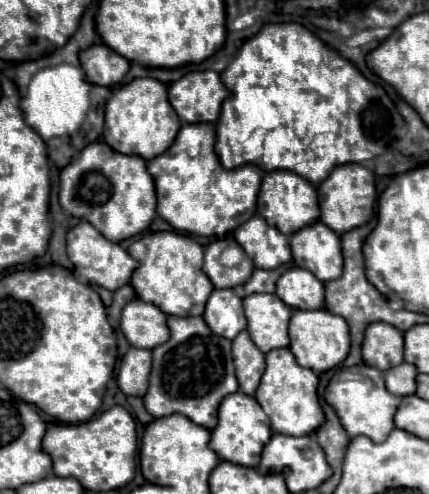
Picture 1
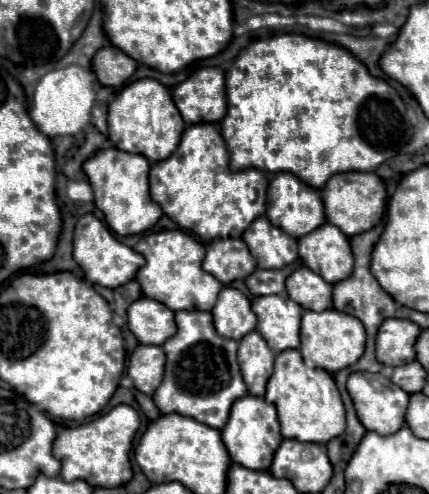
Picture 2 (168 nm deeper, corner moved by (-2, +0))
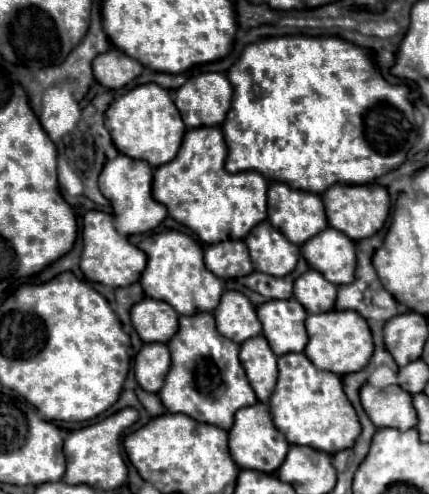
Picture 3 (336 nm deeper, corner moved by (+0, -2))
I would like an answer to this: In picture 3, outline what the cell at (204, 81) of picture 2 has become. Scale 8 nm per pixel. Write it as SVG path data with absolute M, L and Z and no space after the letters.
M201 73L179 87L173 97L185 125L191 129L223 123L229 111L231 95L233 87L229 87L229 79L225 75Z

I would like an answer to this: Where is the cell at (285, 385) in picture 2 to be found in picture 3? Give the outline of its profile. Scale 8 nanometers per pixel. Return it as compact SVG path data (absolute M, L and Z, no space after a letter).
M285 353L277 363L279 381L269 401L269 413L285 439L291 445L311 445L329 455L353 447L361 435L361 423L343 391L341 377L317 369L305 353Z

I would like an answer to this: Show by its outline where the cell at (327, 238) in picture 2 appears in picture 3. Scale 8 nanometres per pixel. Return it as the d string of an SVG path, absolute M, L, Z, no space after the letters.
M327 227L309 239L303 245L303 257L335 285L345 285L355 279L355 243L333 227Z

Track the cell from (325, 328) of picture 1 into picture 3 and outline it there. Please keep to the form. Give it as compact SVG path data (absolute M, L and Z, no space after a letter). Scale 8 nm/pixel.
M327 311L327 313L309 315L305 325L309 335L305 355L313 361L317 369L333 371L337 375L347 375L367 367L373 355L373 337L369 325L361 315L357 315L357 311Z

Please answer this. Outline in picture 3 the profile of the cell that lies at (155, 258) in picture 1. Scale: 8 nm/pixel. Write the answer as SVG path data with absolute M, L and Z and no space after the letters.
M179 231L153 233L139 243L149 257L141 275L141 285L147 297L167 301L181 315L195 315L203 311L215 311L223 295L223 281L207 271L203 263L203 247L189 235Z

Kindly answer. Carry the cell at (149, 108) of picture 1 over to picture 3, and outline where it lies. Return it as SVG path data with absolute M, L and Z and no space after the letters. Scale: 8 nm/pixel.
M157 83L133 87L125 95L117 97L105 113L105 127L109 129L115 147L123 155L141 159L149 163L153 169L177 155L181 139L185 135L185 123L181 119L181 113L177 111L169 91Z

